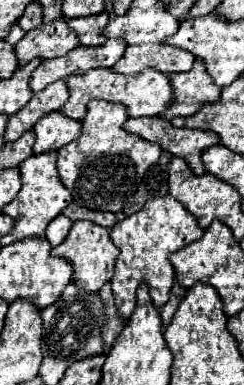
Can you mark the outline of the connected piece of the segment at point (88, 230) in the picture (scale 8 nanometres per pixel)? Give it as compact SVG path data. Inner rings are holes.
M75 221L67 239L61 245L57 245L55 249L51 249L51 253L55 257L67 259L73 265L73 283L75 285L79 285L81 289L85 289L89 293L99 293L101 287L107 281L111 281L111 277L113 277L115 259L119 255L119 249L109 239L109 229L89 223L89 221Z

